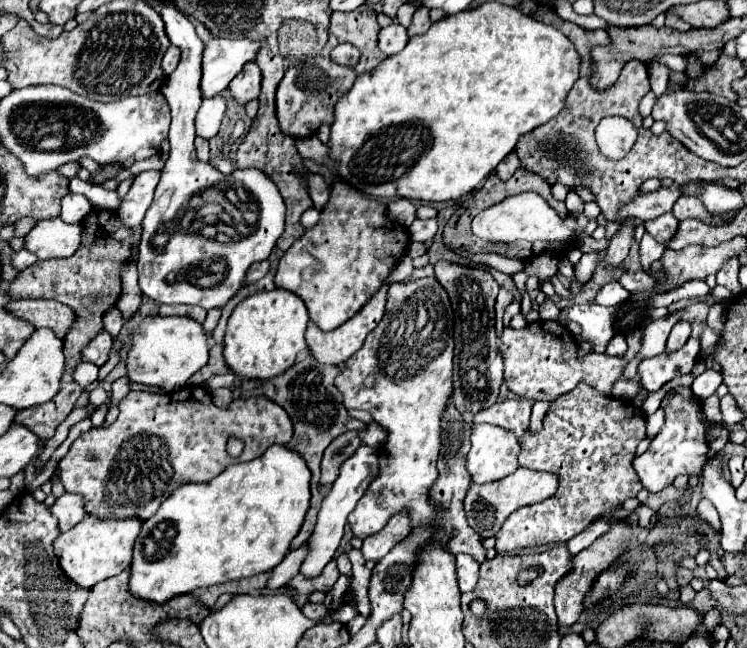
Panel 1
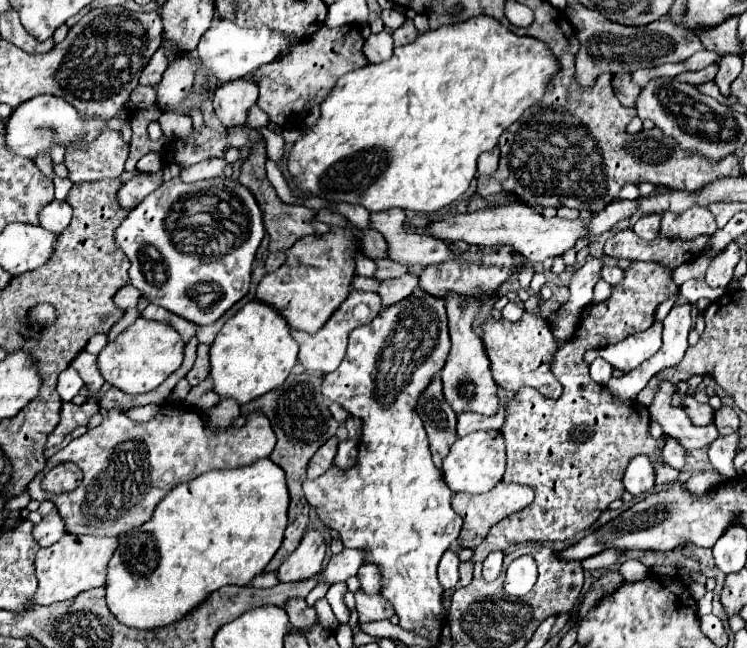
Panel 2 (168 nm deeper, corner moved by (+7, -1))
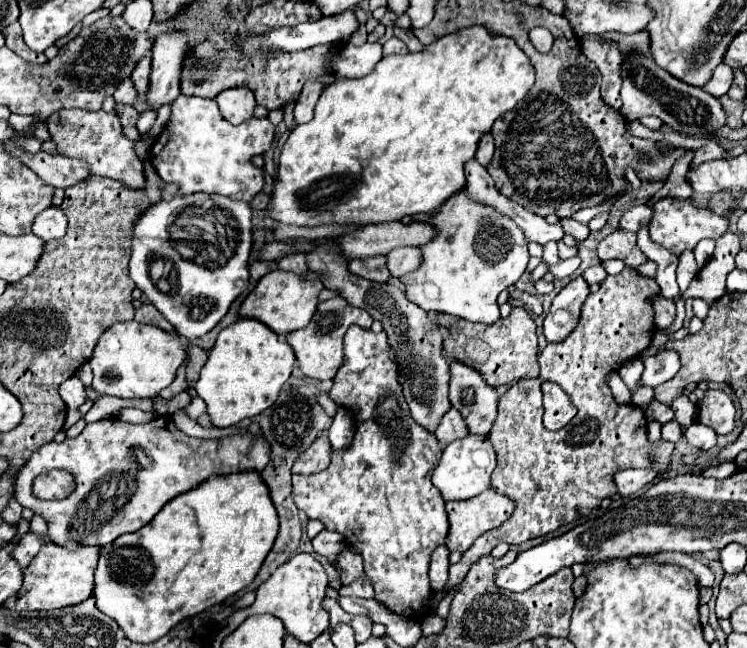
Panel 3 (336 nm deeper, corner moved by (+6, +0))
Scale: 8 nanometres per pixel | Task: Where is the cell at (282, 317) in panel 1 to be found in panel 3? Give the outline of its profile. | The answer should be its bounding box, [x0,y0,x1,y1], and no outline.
[195,318,295,428]

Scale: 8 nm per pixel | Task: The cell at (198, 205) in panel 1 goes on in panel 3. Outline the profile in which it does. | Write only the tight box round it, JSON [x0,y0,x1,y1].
[131,194,251,340]

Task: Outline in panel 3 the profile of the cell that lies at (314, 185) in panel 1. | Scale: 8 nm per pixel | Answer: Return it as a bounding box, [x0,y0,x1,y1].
[215,88,255,124]

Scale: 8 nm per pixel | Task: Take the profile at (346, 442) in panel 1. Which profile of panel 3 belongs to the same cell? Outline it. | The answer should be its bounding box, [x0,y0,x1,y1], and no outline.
[293,436,331,474]

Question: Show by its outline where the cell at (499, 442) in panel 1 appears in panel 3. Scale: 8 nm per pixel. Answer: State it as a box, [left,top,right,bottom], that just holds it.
[431,436,497,500]

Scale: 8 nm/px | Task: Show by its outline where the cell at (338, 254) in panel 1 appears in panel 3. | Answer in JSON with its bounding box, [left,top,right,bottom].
[239,270,323,334]

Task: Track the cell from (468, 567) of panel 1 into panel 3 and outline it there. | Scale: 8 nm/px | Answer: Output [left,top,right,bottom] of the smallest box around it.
[429,544,449,592]

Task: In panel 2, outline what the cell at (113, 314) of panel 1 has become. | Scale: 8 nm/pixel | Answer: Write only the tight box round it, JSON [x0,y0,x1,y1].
[98,317,186,395]

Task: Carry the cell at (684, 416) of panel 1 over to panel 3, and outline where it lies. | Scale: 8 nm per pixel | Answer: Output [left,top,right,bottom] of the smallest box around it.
[613,470,655,496]

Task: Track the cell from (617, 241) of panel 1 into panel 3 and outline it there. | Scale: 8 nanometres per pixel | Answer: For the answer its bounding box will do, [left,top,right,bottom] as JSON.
[543,276,589,342]

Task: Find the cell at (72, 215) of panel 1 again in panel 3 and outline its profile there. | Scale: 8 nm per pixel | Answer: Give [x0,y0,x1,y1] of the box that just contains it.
[31,208,67,242]

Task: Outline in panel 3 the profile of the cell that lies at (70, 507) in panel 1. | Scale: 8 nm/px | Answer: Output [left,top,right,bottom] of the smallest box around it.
[11,534,45,568]

